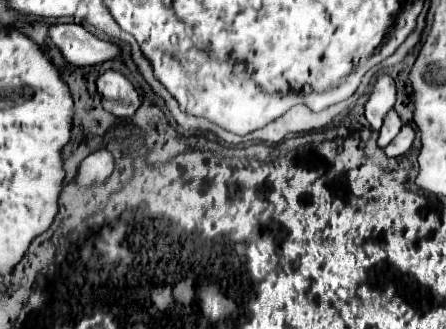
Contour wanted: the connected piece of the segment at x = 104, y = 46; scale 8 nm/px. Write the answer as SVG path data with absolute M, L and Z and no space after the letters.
M57 24L49 30L49 38L73 66L101 64L121 54L117 44L93 36L79 24Z

